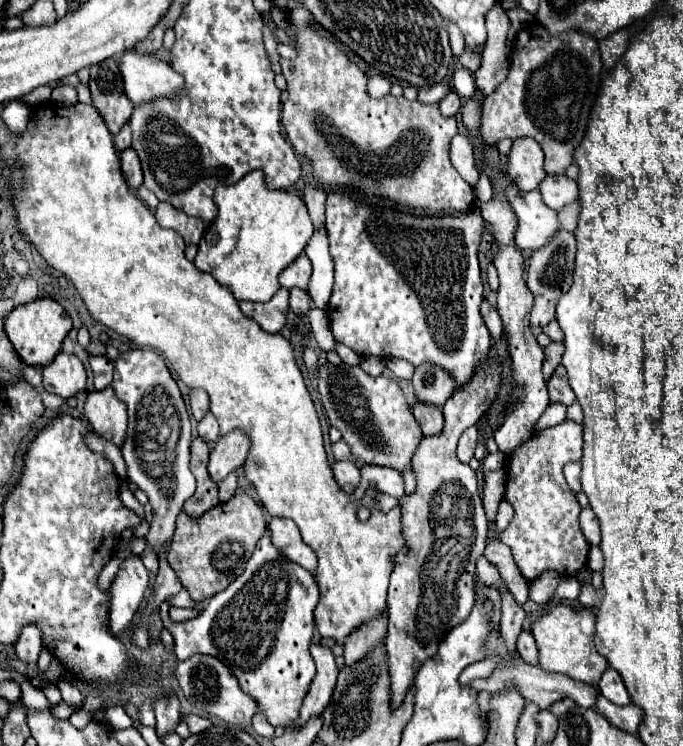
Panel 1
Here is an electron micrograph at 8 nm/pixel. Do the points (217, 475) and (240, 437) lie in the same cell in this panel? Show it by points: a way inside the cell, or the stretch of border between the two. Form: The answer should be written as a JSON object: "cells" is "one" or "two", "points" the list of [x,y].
{"cells":"one","points":[[218,475]]}

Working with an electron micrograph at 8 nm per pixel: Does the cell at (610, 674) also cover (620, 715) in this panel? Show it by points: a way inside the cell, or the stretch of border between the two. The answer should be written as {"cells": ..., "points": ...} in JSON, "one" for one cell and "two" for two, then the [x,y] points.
{"cells":"two","points":[[599,695],[604,696],[604,698],[607,698],[608,700],[610,700],[610,702],[613,702],[618,706],[627,706],[631,703]]}

